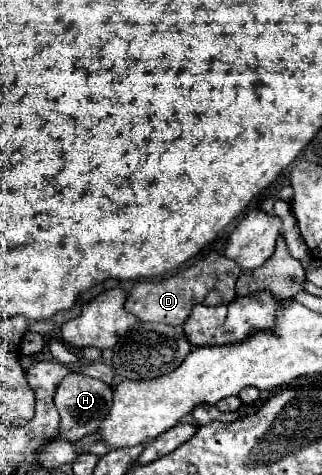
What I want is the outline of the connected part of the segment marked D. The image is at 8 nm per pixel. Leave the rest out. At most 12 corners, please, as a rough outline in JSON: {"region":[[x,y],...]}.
{"region":[[212,250],[169,278],[137,282],[125,310],[179,326],[195,304],[237,298],[241,268]]}

